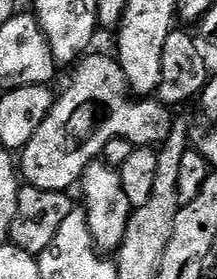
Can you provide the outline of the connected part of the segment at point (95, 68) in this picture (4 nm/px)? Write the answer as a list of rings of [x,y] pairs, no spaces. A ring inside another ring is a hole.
[[[97,52],[89,53],[87,56],[80,59],[79,62],[75,63],[74,71],[76,70],[76,75],[72,78],[72,83],[64,90],[64,95],[61,93],[57,97],[56,103],[50,108],[50,112],[46,116],[46,120],[42,120],[42,124],[38,128],[38,132],[34,132],[34,136],[30,140],[30,144],[26,144],[23,148],[22,153],[18,158],[18,170],[22,175],[23,181],[29,186],[34,188],[42,188],[43,190],[63,190],[65,192],[71,191],[71,186],[75,187],[79,183],[81,176],[86,172],[86,168],[89,164],[97,161],[103,155],[106,144],[110,140],[115,138],[121,138],[122,140],[130,140],[132,147],[137,146],[150,146],[153,148],[159,147],[163,143],[164,139],[168,136],[168,131],[172,129],[172,123],[174,121],[173,111],[169,107],[163,104],[155,104],[156,106],[135,106],[132,101],[134,101],[134,95],[128,88],[128,81],[126,76],[122,72],[119,61],[115,57],[109,56],[107,58],[104,54],[96,54]]]

